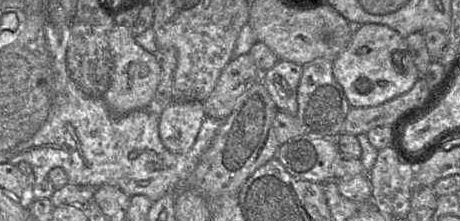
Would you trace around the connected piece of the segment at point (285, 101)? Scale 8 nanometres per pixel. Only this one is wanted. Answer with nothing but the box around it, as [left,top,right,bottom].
[261,60,303,116]

